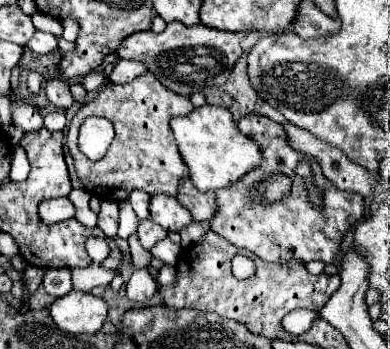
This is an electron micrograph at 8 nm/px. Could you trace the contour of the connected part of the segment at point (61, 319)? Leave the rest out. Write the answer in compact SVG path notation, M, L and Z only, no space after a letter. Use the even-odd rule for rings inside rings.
M71 291L59 297L51 307L51 317L67 333L99 333L107 319L107 303L101 297L83 291Z

